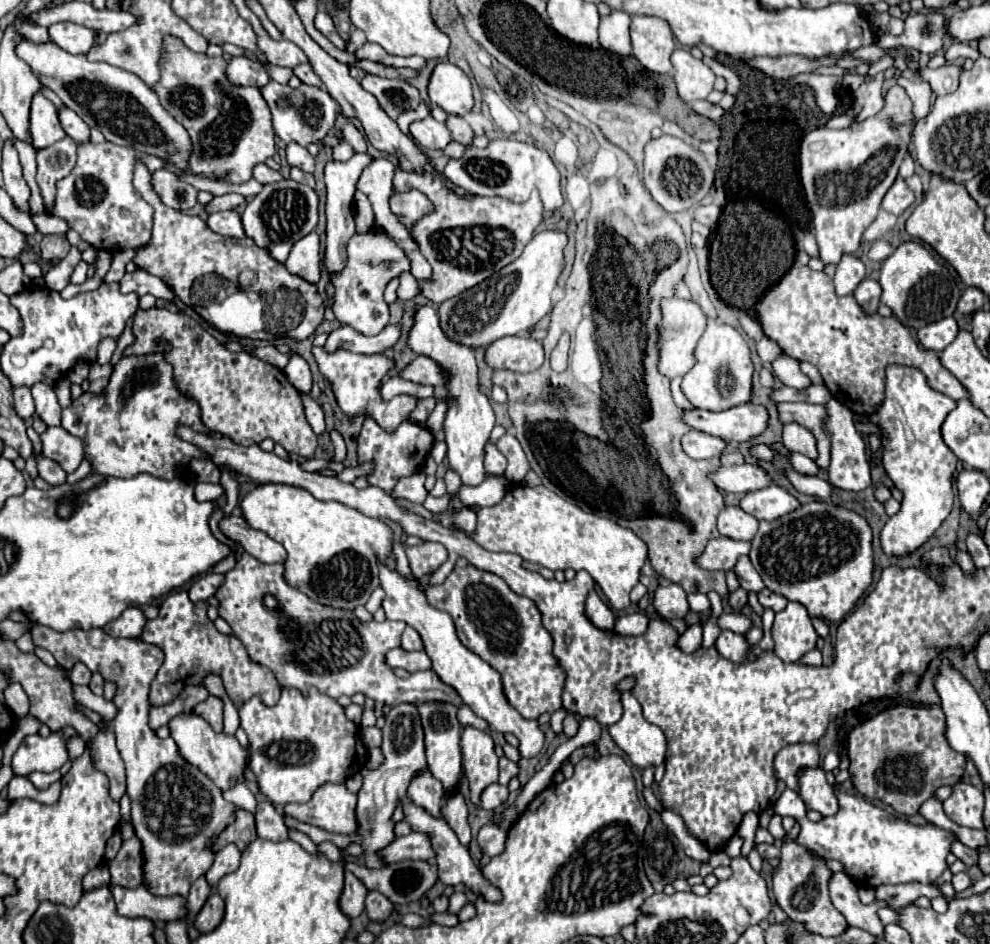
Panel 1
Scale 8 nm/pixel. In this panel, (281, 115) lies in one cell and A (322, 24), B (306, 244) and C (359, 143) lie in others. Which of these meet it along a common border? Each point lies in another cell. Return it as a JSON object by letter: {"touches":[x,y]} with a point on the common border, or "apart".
{"A":"apart","B":"apart","C":{"touches":[336,119]}}

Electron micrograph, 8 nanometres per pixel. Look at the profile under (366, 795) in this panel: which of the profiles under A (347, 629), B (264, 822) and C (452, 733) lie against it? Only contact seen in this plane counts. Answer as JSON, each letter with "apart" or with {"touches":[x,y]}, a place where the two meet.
{"A":{"touches":[401,703]},"B":{"touches":[285,823]},"C":{"touches":[423,735]}}

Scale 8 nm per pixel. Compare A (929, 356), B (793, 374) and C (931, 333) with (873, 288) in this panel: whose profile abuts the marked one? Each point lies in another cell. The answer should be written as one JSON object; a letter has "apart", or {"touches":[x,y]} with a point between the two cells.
{"A":{"touches":[861,307]},"B":"apart","C":"apart"}

